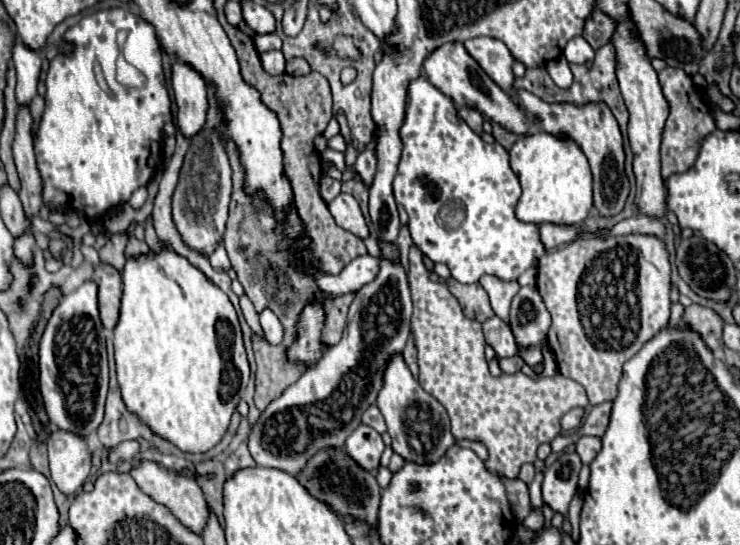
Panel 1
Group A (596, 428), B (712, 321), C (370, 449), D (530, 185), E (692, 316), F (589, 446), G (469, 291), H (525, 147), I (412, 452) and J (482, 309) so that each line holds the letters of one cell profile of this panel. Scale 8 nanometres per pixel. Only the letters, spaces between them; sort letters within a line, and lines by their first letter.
A
B E
C
D H
F
G J
I

